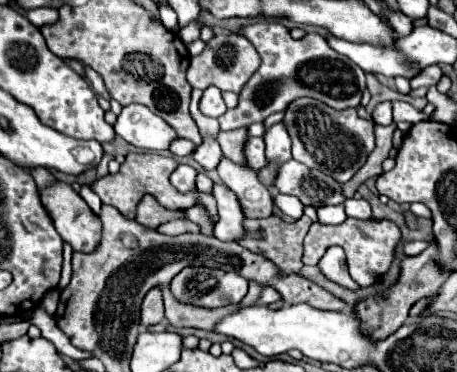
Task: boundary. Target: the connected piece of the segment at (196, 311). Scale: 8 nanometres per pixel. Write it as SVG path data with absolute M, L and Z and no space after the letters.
M167 286L162 287L162 296L164 296L166 320L172 326L192 326L192 328L210 330L210 326L214 326L214 318L222 318L222 314L226 314L226 310L236 310L238 308L238 306L230 306L230 308L208 310L208 308L202 308L202 306L184 304L184 302L174 298Z

